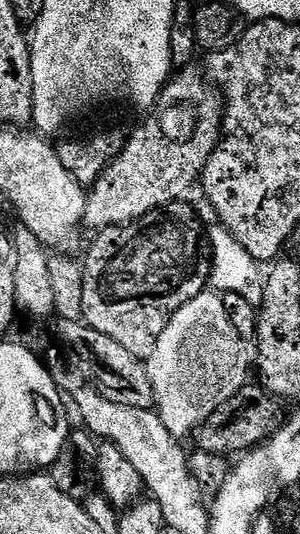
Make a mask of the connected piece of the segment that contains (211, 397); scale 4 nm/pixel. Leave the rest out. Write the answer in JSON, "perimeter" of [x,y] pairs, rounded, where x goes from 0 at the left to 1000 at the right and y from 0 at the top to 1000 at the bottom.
{"perimeter":[[[677,545],[567,596],[547,624],[533,624],[520,639],[520,654],[497,672],[483,674],[500,712],[513,721],[520,768],[537,777],[547,796],[560,796],[567,809],[597,826],[617,824],[617,815],[643,816],[740,758],[773,751],[773,743],[787,743],[787,736],[800,736],[800,728],[813,728],[837,715],[837,644],[797,624],[787,609],[773,609],[740,552],[710,552],[707,545]]]}

